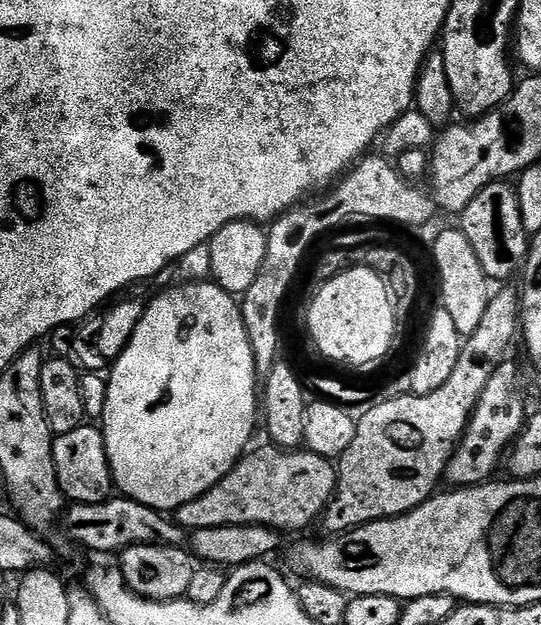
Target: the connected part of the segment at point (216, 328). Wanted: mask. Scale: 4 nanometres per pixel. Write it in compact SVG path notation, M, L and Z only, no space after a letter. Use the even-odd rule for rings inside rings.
M184 282L181 283L181 288L176 286L169 287L167 290L161 291L160 296L156 296L152 301L148 300L141 320L138 322L137 329L134 330L132 338L129 340L129 344L125 348L124 352L115 363L111 365L110 373L106 380L106 395L104 397L104 414L102 417L102 431L104 434L104 441L106 442L106 450L108 451L108 457L110 458L110 466L112 467L112 479L115 487L120 488L125 497L130 500L136 500L139 504L145 504L151 508L155 508L156 511L165 514L171 513L173 510L182 507L186 502L190 502L194 498L198 498L202 494L206 494L206 490L210 490L215 484L222 479L231 469L240 461L240 457L245 455L249 451L250 445L253 443L252 431L256 428L256 420L258 424L258 369L256 367L256 355L254 350L250 346L250 338L246 334L246 322L242 318L240 313L240 306L237 297L231 296L226 290L222 290L214 282Z

